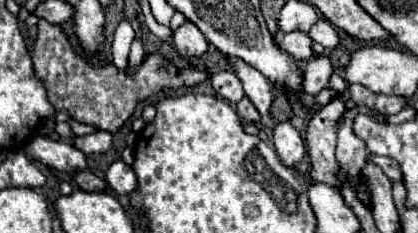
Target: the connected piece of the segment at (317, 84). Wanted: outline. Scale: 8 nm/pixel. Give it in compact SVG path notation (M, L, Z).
M327 55L311 59L303 69L303 93L317 95L321 89L325 89L331 71L333 67Z

